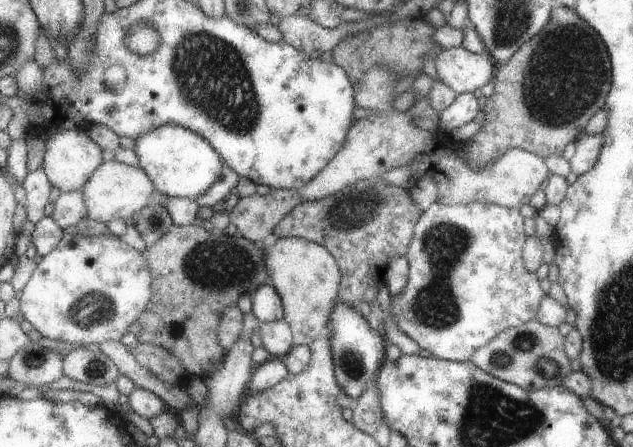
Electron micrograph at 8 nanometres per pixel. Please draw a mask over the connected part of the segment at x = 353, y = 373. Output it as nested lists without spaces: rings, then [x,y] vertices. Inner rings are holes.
[[[340,302],[337,310],[333,310],[332,325],[329,335],[333,338],[333,358],[336,359],[337,381],[344,388],[345,394],[356,402],[377,378],[386,361],[386,340],[376,327],[376,323],[367,321],[362,312],[357,312],[349,304]]]

